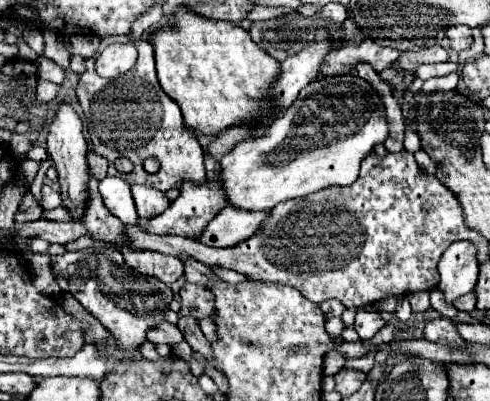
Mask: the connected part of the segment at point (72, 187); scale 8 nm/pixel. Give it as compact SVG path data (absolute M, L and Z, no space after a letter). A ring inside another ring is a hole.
M61 103L55 121L51 123L49 129L49 137L47 137L47 151L49 157L59 173L59 187L61 187L61 197L63 197L63 207L69 209L73 221L81 221L83 219L83 199L87 199L87 179L89 175L89 167L87 167L87 141L83 137L83 129L81 129L81 119L75 113L75 109L69 103Z

